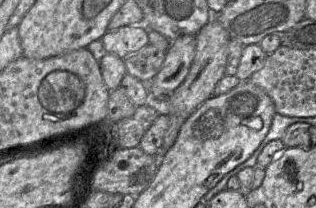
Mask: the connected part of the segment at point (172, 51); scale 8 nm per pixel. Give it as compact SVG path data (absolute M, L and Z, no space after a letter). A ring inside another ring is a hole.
M182 35L171 42L160 71L146 83L152 98L166 100L182 84L192 64L195 45L195 35Z

